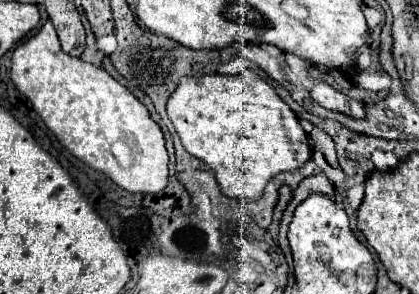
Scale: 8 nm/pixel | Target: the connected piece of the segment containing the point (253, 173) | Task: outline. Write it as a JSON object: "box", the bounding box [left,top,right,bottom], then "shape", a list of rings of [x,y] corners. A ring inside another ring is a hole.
{"box":[167,69,311,201],"shape":[[[251,69],[237,75],[183,77],[169,97],[167,115],[183,147],[215,171],[221,193],[255,201],[267,183],[285,171],[301,169],[311,159],[309,137],[275,89]]]}

